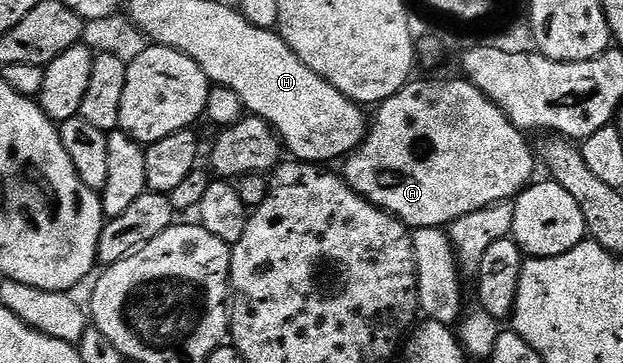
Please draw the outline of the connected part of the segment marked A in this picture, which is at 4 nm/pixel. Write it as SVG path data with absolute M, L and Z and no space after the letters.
M458 76L450 82L444 82L441 78L425 78L422 82L411 80L399 92L395 92L395 96L391 96L386 102L380 103L376 107L377 119L372 119L371 125L368 127L367 133L360 146L344 159L343 177L345 183L350 186L357 194L361 194L371 204L375 204L381 210L385 210L389 214L393 214L400 222L405 223L410 228L422 230L428 226L438 228L448 227L455 220L463 216L475 212L479 208L493 206L497 202L507 202L516 199L517 195L530 185L533 174L533 158L535 162L535 150L529 147L529 142L524 133L517 127L509 123L509 117L491 101L481 89L474 86L472 82L464 77Z

